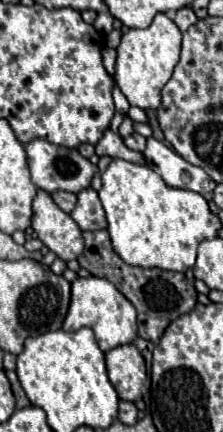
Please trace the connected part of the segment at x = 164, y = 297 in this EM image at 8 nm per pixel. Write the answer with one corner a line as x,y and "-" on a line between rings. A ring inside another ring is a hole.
86,230
82,232
84,236
84,252
78,256
78,264
86,268
92,276
108,278
136,308
138,312
138,336
150,342
158,342
164,330
168,328
170,322
176,318
192,312
192,308
198,302
196,288
186,280
182,272
168,272
160,268
136,268
128,266
114,250
108,238
106,230

